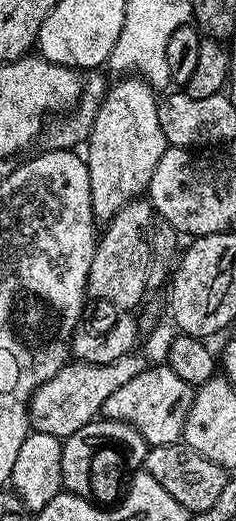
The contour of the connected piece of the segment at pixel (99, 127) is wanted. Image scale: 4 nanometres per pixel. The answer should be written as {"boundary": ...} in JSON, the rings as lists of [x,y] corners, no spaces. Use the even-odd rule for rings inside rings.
{"boundary":[[[132,80],[123,81],[113,90],[111,88],[108,90],[104,99],[98,104],[97,116],[87,140],[91,207],[93,208],[94,222],[97,223],[108,223],[129,201],[138,200],[148,190],[151,175],[155,175],[155,167],[159,167],[159,159],[167,148],[164,131],[157,118],[159,101],[157,97],[153,98],[154,90],[144,80]]]}

